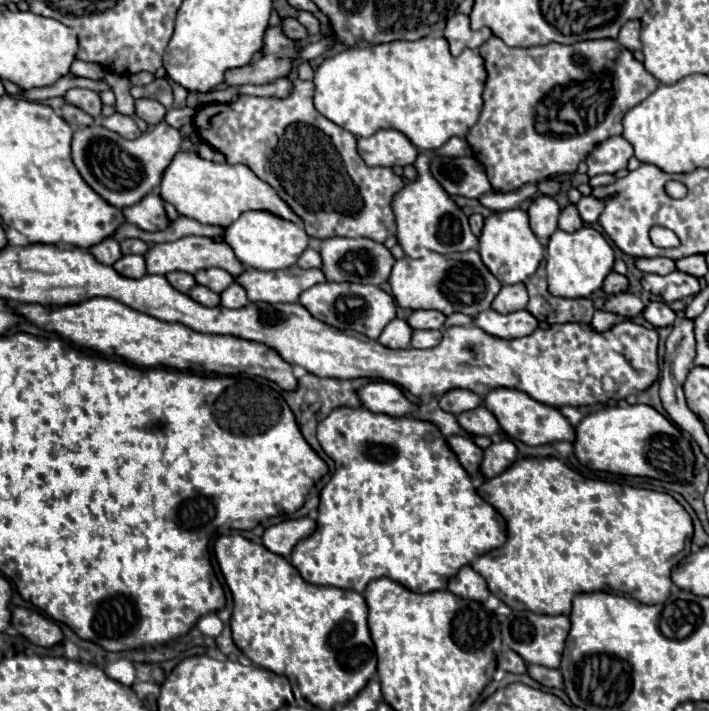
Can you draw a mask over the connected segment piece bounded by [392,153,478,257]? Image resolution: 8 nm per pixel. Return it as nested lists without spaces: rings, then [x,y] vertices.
[[[424,153],[418,155],[414,167],[418,169],[418,181],[406,183],[406,187],[396,193],[392,201],[392,209],[398,223],[398,243],[402,245],[408,257],[418,257],[424,251],[436,253],[456,253],[478,249],[478,239],[468,227],[468,217],[454,205],[450,195],[432,179],[428,173],[428,157]]]

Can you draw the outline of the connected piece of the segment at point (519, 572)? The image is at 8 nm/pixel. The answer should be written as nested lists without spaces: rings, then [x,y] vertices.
[[[554,457],[518,459],[504,473],[496,475],[496,477],[492,477],[488,481],[484,481],[478,487],[478,495],[486,503],[490,503],[506,519],[508,541],[500,549],[494,549],[494,551],[490,551],[486,555],[476,557],[470,563],[470,567],[474,571],[480,571],[480,575],[484,575],[490,593],[494,593],[496,597],[500,597],[508,605],[514,605],[514,607],[522,605],[524,609],[534,611],[534,613],[546,613],[546,615],[562,615],[564,613],[564,615],[568,615],[570,613],[570,605],[572,605],[572,597],[576,593],[582,593],[582,591],[612,591],[612,593],[618,593],[618,595],[624,595],[624,597],[632,597],[632,599],[640,601],[642,605],[660,605],[660,603],[664,603],[668,599],[668,593],[670,593],[670,587],[672,587],[672,581],[670,581],[672,567],[676,563],[680,563],[680,559],[684,557],[684,553],[688,553],[686,535],[688,537],[692,535],[692,521],[690,521],[690,515],[668,493],[654,493],[654,491],[648,491],[648,489],[634,489],[634,487],[618,485],[618,483],[592,481],[592,479],[586,479],[580,473],[572,471],[560,459],[554,459]]]

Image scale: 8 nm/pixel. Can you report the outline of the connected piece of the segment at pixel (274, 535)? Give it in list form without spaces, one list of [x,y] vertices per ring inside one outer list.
[[[298,517],[298,519],[286,519],[278,525],[272,525],[264,531],[262,535],[262,541],[264,541],[264,547],[268,547],[272,553],[276,555],[282,555],[282,557],[288,557],[292,547],[312,535],[312,531],[316,529],[316,523],[310,519],[310,517]]]

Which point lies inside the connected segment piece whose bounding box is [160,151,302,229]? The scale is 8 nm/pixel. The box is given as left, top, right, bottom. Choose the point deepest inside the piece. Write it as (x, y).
(211, 194)

